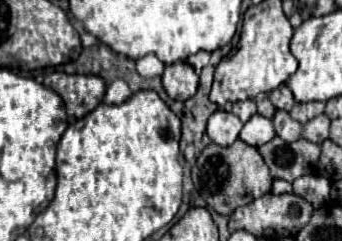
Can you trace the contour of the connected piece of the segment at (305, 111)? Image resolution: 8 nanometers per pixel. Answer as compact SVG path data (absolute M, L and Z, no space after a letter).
M307 102L307 104L295 104L293 108L291 108L291 118L293 120L297 120L297 122L301 122L301 124L305 124L305 122L309 122L311 118L315 118L315 116L319 116L319 114L323 114L323 108L325 108L325 102Z

